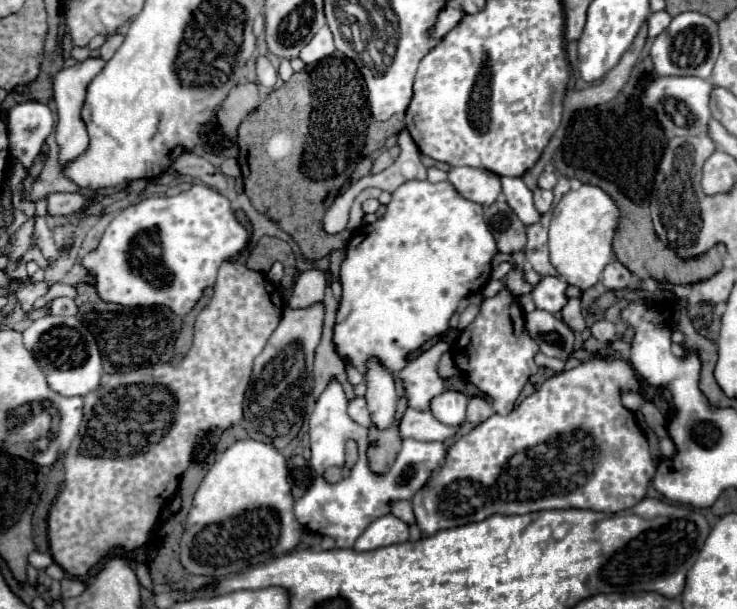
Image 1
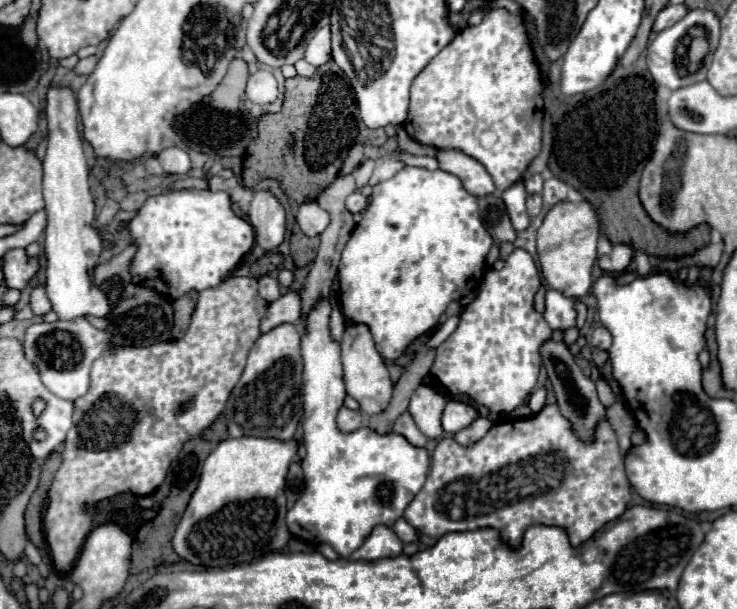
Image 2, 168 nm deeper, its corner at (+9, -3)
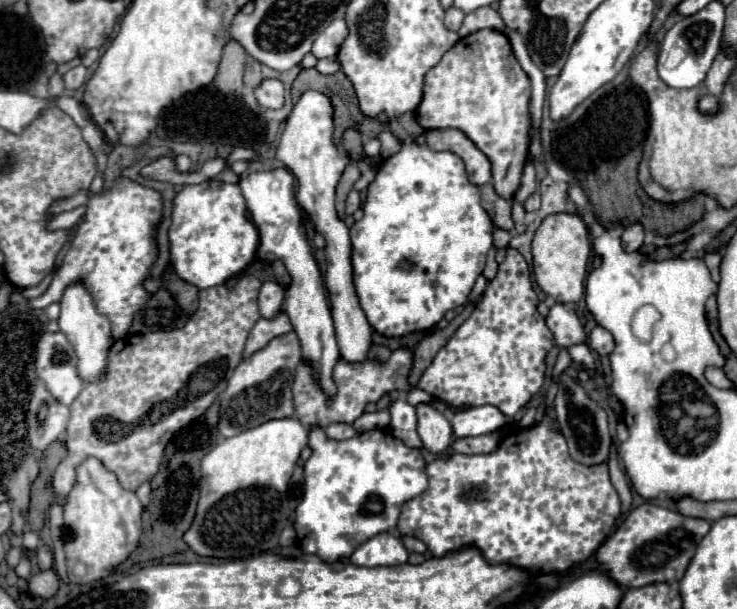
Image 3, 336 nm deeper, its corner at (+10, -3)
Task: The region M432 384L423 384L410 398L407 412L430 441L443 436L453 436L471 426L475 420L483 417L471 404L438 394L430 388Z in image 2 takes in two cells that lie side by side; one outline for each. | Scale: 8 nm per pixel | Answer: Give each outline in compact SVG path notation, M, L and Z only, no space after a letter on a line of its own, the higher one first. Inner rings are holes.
M423 384L414 391L410 398L407 412L430 441L446 436L442 427L442 416L447 403L446 394L438 394L430 388L432 384Z
M448 397L442 416L442 427L446 436L456 435L457 432L471 426L475 420L483 417L471 404Z

